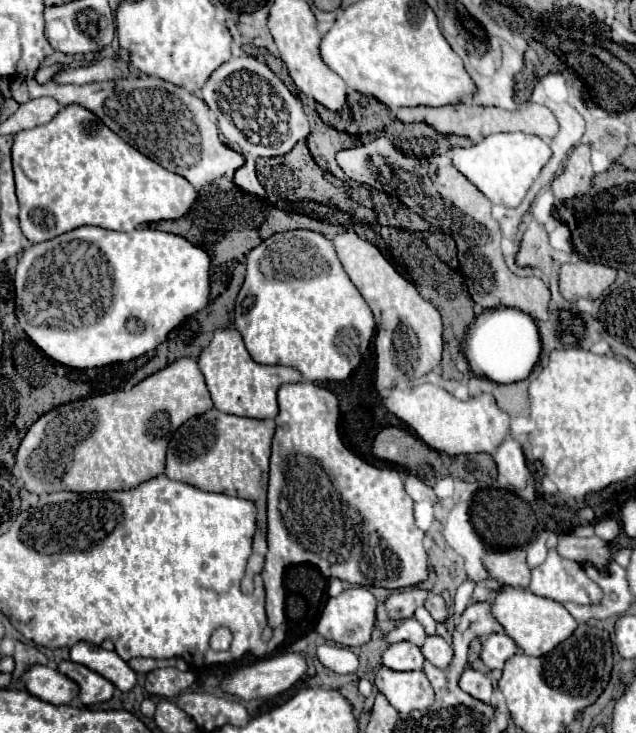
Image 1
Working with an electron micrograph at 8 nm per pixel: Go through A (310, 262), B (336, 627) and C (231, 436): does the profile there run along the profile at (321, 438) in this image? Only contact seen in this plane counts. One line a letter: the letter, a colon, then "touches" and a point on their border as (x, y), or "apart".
A: touches (314, 382)
B: touches (357, 585)
C: touches (267, 495)

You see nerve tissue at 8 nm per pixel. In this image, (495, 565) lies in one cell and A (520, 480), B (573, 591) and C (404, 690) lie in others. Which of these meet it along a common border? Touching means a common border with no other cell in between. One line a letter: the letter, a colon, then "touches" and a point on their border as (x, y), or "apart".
A: apart
B: touches (529, 581)
C: apart

